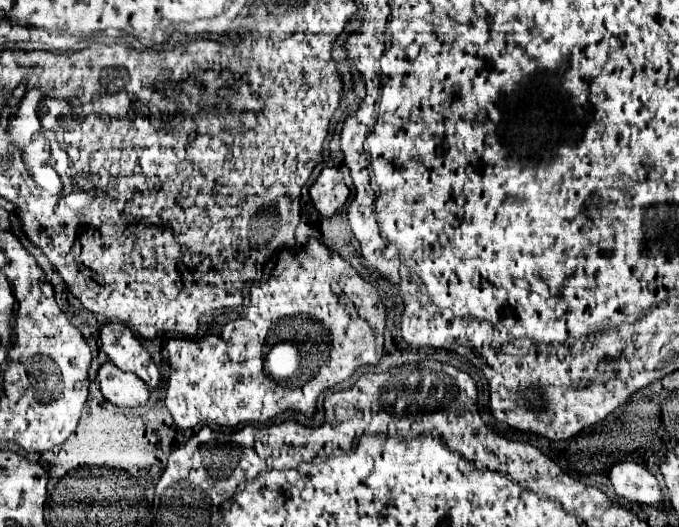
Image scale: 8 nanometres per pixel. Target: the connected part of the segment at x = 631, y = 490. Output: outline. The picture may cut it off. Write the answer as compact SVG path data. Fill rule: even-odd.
M618 461L608 471L608 481L616 493L626 501L646 503L646 505L660 505L662 495L656 477L642 465L634 461Z

